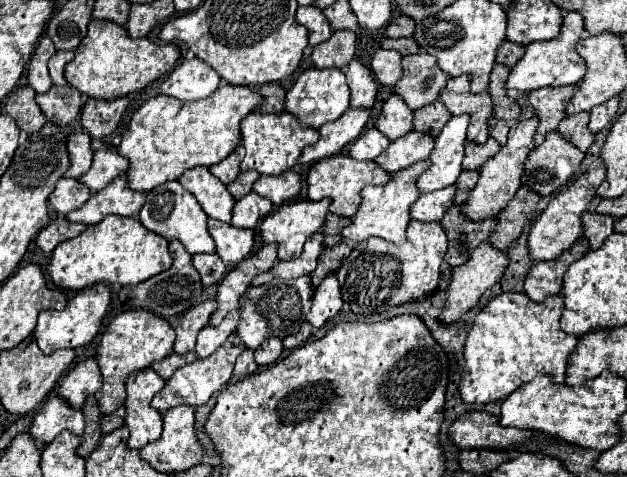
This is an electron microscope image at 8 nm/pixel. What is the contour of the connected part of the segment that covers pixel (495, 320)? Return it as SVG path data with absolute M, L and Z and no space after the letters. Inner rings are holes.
M499 294L475 316L467 334L463 356L465 368L459 382L461 400L481 404L507 398L513 390L531 380L531 366L551 376L555 384L565 380L567 358L577 338L559 330L561 296L549 296L543 302L531 302L525 294Z

